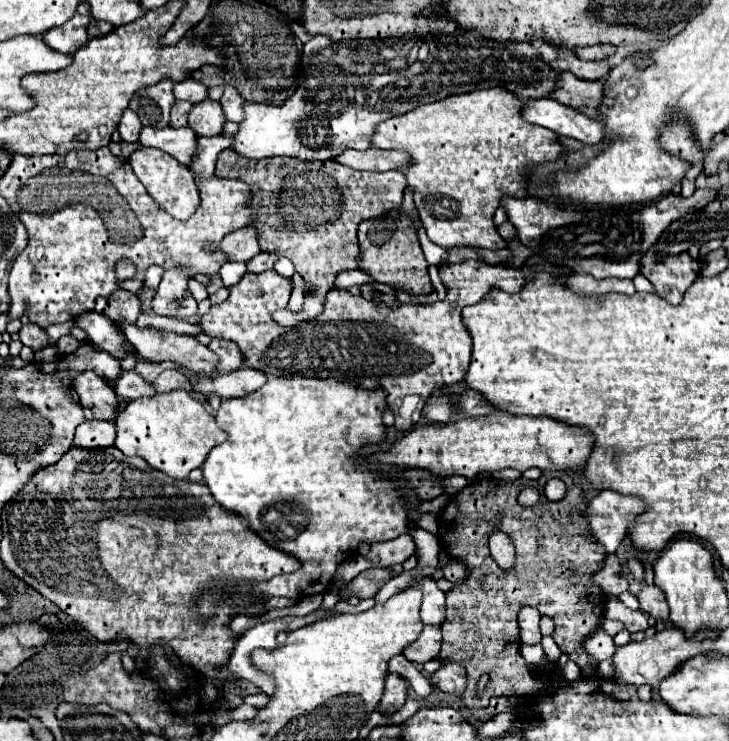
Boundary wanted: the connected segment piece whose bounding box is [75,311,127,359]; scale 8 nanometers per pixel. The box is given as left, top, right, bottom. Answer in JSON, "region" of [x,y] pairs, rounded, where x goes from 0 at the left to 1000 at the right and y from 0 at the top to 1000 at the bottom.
{"region":[[[111,422],[106,430],[103,430],[103,439],[111,441],[119,455],[125,460],[130,460],[133,468],[150,474],[152,479],[158,479],[160,484],[169,484],[171,479],[171,466],[174,466],[174,457],[169,455],[169,449],[163,449],[147,428],[141,428],[139,422]]]}

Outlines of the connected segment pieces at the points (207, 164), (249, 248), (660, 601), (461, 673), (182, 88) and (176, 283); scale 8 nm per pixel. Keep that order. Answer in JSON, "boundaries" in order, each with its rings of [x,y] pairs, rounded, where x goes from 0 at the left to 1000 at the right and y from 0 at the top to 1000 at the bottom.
{"boundaries":[[[[295,182],[295,185],[273,185],[270,188],[270,206],[267,215],[259,220],[259,228],[267,239],[273,242],[284,242],[292,236],[295,228],[295,217],[300,204],[311,201],[317,193],[317,185],[306,185],[306,182]]],[[[344,306],[311,314],[300,328],[300,336],[311,344],[311,352],[342,352],[358,336],[353,328],[353,312]]],[[[882,789],[879,798],[877,798],[871,806],[874,806],[874,811],[877,811],[877,822],[879,822],[879,825],[888,825],[888,827],[896,830],[898,835],[915,835],[915,833],[918,833],[912,800],[909,800],[904,792]]],[[[610,895],[591,911],[594,927],[616,938],[632,938],[638,933],[638,903],[630,895]]],[[[254,107],[254,109],[240,112],[237,126],[243,134],[257,134],[262,139],[273,139],[273,136],[284,134],[284,117],[265,109],[265,107]]],[[[240,358],[226,366],[213,401],[210,401],[210,420],[215,425],[257,430],[270,422],[270,406],[257,390],[259,374],[251,358]]]]}

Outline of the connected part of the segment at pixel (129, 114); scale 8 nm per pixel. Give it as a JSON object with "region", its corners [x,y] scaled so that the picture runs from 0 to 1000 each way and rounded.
{"region":[[[171,147],[169,158],[166,158],[166,166],[160,171],[160,177],[166,179],[166,188],[169,190],[180,190],[180,193],[191,190],[191,174],[193,174],[191,158],[180,147]]]}

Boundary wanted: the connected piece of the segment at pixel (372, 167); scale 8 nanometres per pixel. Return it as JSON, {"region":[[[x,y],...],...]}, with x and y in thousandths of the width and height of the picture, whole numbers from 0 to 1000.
{"region":[[[506,198],[501,204],[484,204],[476,201],[468,209],[460,212],[460,217],[481,225],[481,228],[501,228],[501,231],[534,231],[534,228],[547,228],[553,225],[561,212],[553,204],[531,204],[531,201],[517,201]]]}

